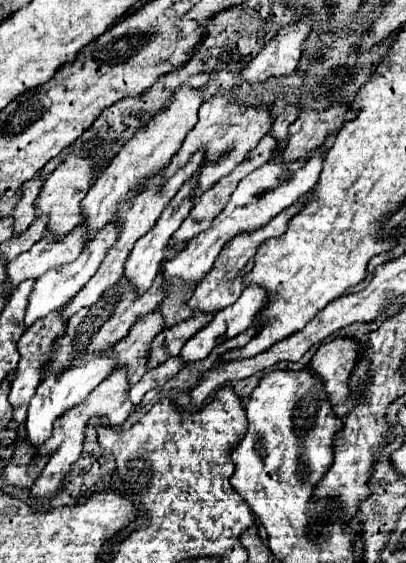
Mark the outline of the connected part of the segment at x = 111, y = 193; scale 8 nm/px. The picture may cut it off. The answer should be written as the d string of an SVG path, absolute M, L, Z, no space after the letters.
M198 73L186 79L182 87L170 97L166 107L158 111L158 115L154 115L142 129L138 129L134 137L124 143L120 153L114 155L114 159L108 163L108 167L102 171L102 175L98 177L98 181L92 185L92 189L82 201L82 215L84 215L84 223L88 223L90 237L94 237L98 229L106 227L106 223L116 219L120 203L130 189L136 189L142 179L154 175L156 171L164 169L170 163L174 151L182 147L186 133L192 131L194 125L198 123L198 109L204 101L204 95L200 95L200 87L204 87L208 81L210 81L208 73Z

